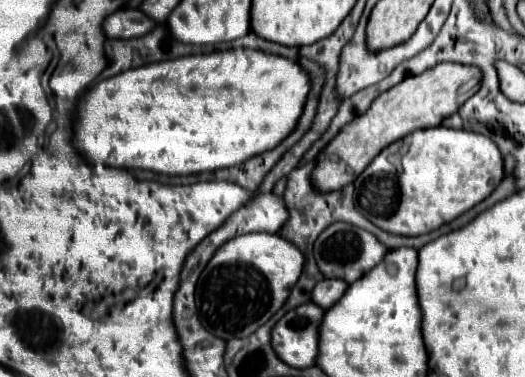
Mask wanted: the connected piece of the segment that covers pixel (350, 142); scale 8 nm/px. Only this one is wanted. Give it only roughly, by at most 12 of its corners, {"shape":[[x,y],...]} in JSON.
{"shape":[[439,63],[379,95],[323,151],[319,191],[479,91],[481,69]]}

